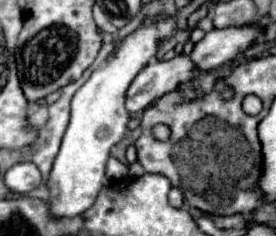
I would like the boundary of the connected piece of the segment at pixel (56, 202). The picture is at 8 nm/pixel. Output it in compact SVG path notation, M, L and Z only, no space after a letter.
M177 16L159 18L153 24L141 26L135 34L127 36L109 58L109 62L103 68L95 70L93 76L75 94L71 102L71 122L67 126L61 150L53 162L53 170L47 182L49 188L55 188L55 196L49 200L53 216L83 214L95 202L103 184L107 184L105 164L109 158L109 150L123 138L129 122L129 112L125 110L127 86L133 82L143 66L155 60L157 46L179 30L175 20Z

